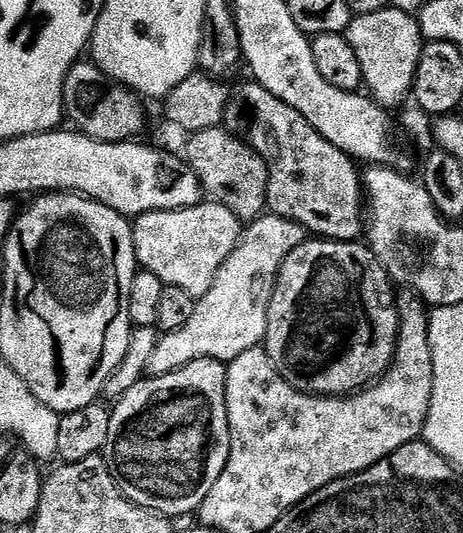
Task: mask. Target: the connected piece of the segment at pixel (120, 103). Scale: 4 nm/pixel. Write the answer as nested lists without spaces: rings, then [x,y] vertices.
[[[77,61],[70,69],[64,82],[64,110],[67,118],[72,118],[71,126],[81,135],[88,135],[97,139],[99,143],[127,143],[135,140],[136,135],[144,127],[144,107],[133,92],[123,85],[117,85],[109,79],[95,63],[91,61]]]

